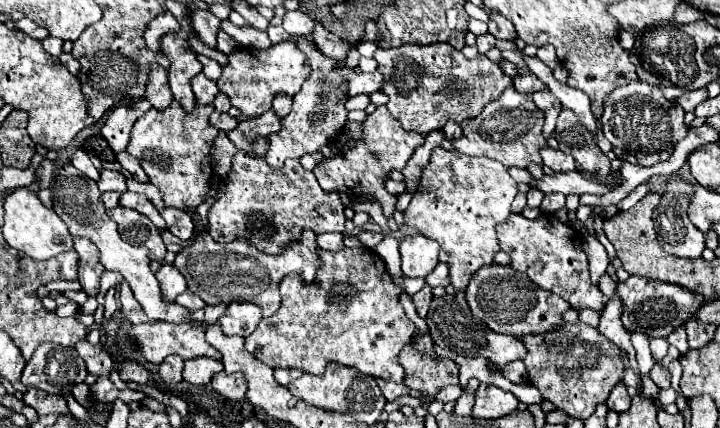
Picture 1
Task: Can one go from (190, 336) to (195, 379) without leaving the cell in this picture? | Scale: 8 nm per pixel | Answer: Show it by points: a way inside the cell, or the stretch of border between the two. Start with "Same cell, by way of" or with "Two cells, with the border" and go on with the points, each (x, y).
Two cells, with the border (185, 362), (188, 359), (195, 359), (196, 357), (203, 356), (220, 360)

